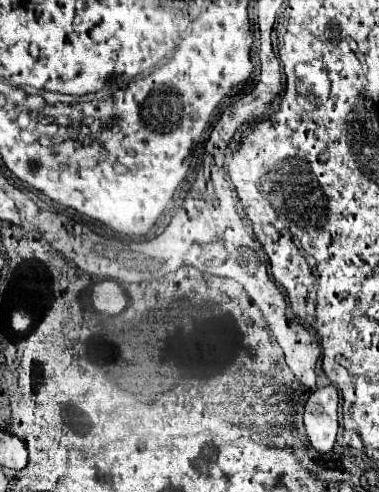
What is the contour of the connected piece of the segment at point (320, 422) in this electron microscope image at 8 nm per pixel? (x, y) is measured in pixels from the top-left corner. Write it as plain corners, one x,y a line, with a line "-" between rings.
332,385
310,393
304,409
306,435
318,453
330,453
338,433
338,393

